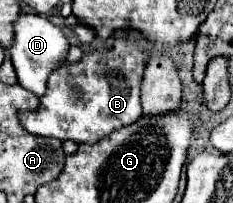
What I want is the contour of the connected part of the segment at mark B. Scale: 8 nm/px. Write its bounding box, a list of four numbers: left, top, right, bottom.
[19,31,147,143]

